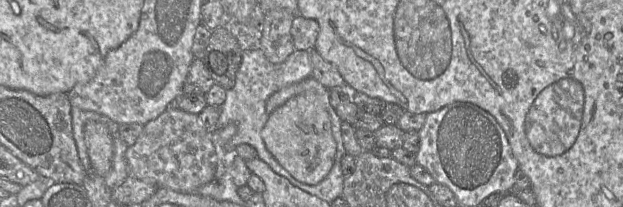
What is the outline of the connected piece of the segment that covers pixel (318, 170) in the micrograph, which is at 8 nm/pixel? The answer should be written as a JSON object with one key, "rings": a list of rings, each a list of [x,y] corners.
{"rings":[[[313,91],[289,98],[270,113],[261,136],[277,162],[300,182],[316,185],[328,175],[333,166],[337,144],[332,134],[331,118]]]}

